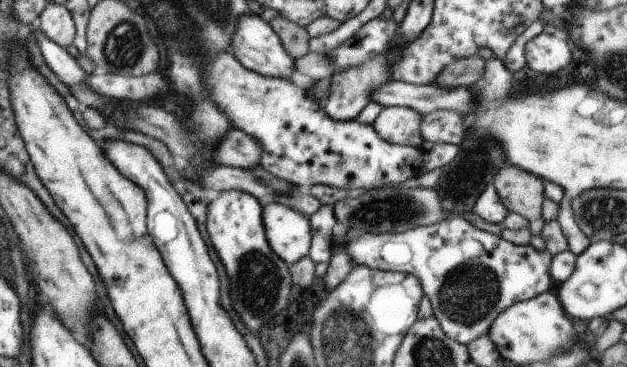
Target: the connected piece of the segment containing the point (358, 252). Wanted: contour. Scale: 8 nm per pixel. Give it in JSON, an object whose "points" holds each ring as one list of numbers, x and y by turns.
{"points":[[460,216,440,221,430,227,414,227,410,231,366,235,347,231,342,235,330,233,330,253,344,251,353,262,378,271,394,271,414,275,421,284,424,297,428,298,433,316,442,331,459,344,468,345,481,335,489,333,494,319,510,305,549,291,551,256,546,249,535,250,530,244,514,245,499,235,480,230]]}

